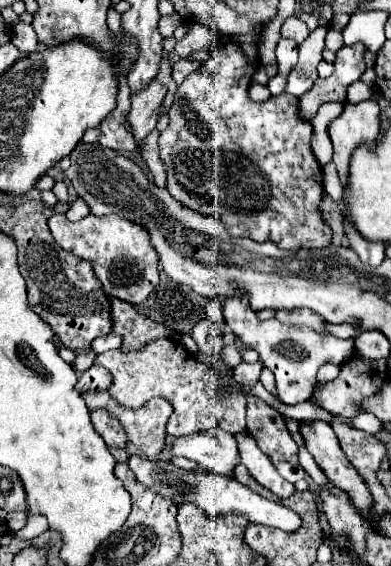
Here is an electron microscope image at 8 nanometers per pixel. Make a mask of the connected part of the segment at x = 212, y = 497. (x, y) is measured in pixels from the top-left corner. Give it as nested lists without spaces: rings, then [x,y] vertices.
[[[137,455],[131,457],[127,461],[127,465],[135,473],[137,481],[141,481],[141,485],[151,489],[153,493],[159,493],[165,499],[171,499],[177,505],[193,503],[193,505],[201,507],[203,511],[207,511],[209,515],[225,515],[225,513],[243,515],[251,523],[261,523],[261,525],[277,527],[277,529],[283,529],[283,531],[295,531],[301,525],[301,519],[299,519],[297,513],[293,513],[291,509],[287,509],[281,503],[275,503],[267,497],[261,497],[259,493],[255,493],[249,487],[245,487],[243,483],[239,483],[237,479],[221,477],[217,473],[185,471],[185,469],[179,469],[179,467],[175,467],[171,463],[165,463],[165,461],[151,461],[149,463],[149,459],[143,459],[143,457],[137,457]]]

